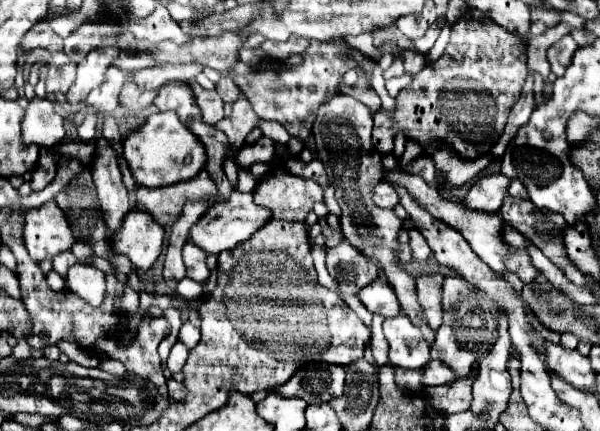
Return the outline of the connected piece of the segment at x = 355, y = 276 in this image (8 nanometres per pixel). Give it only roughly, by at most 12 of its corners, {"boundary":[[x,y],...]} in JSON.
{"boundary":[[347,241],[327,251],[327,271],[357,287],[379,277],[377,265]]}

